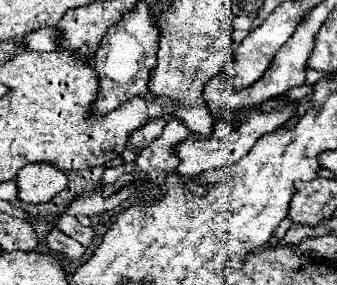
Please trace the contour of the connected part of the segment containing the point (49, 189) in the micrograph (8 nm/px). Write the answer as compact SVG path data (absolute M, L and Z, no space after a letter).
M32 163L24 165L16 175L18 199L24 203L46 203L66 187L66 173L54 165Z

